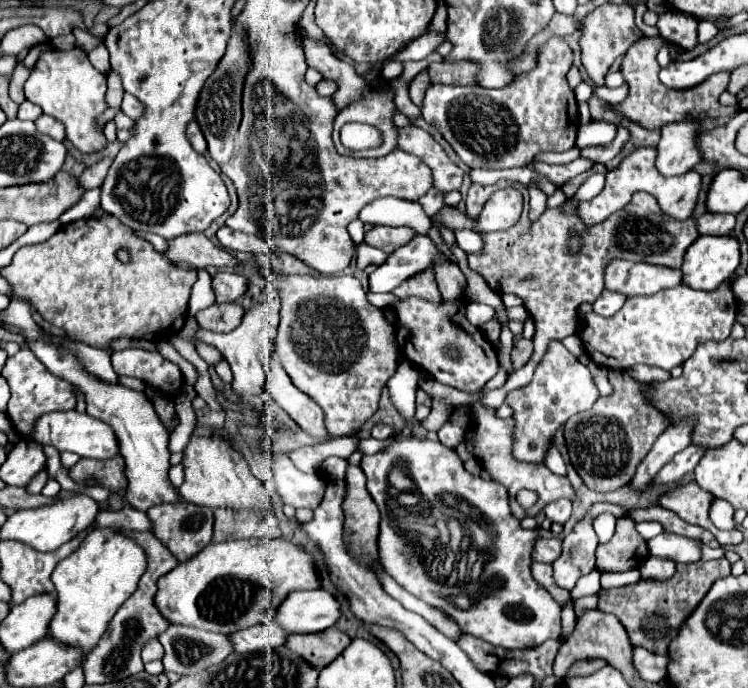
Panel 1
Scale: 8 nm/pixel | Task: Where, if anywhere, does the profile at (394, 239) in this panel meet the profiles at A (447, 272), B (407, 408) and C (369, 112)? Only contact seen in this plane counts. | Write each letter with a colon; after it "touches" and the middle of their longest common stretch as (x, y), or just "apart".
A: apart
B: apart
C: apart

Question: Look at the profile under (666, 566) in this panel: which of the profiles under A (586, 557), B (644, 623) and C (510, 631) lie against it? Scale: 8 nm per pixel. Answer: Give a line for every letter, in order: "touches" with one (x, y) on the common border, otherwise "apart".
A: apart
B: touches (661, 581)
C: apart

